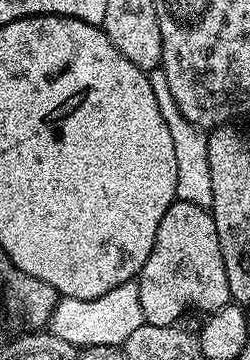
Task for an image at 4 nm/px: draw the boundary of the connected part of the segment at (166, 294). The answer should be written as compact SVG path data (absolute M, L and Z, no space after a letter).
M180 200L173 201L167 212L163 212L163 220L159 220L159 232L155 232L151 256L147 256L136 283L139 288L139 304L143 304L143 316L146 323L151 326L171 326L180 323L180 318L188 310L212 312L230 305L227 272L223 268L223 252L219 248L219 232L215 232L212 213L204 206L187 204Z

